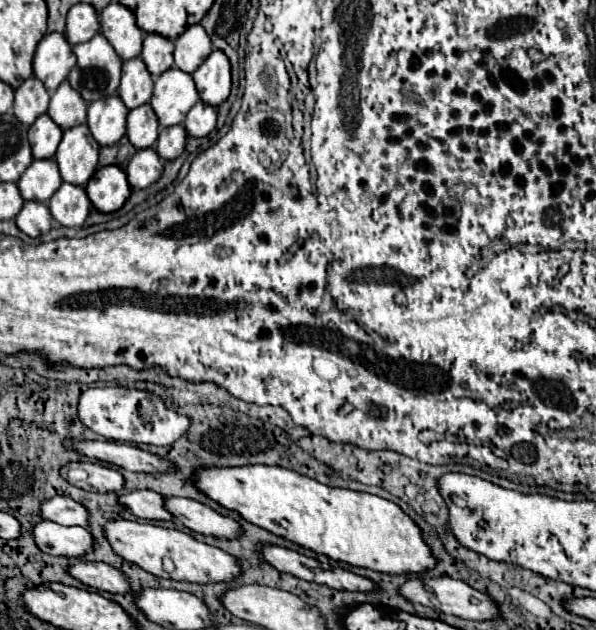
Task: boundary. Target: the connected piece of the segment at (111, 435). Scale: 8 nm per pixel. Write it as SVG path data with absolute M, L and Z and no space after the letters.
M105 386L89 388L79 398L79 418L93 432L115 442L135 442L135 444L153 444L169 446L181 438L189 426L191 418L167 408L163 398L147 390L125 388L125 386Z

